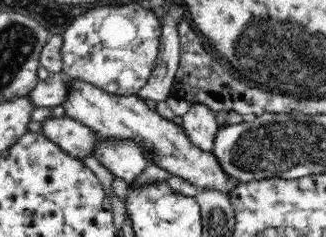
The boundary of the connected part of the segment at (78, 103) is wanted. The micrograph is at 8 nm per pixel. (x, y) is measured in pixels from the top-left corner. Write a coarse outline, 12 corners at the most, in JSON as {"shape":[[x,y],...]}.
{"shape":[[69,79],[68,117],[135,141],[152,164],[227,196],[212,152],[138,95]]}

